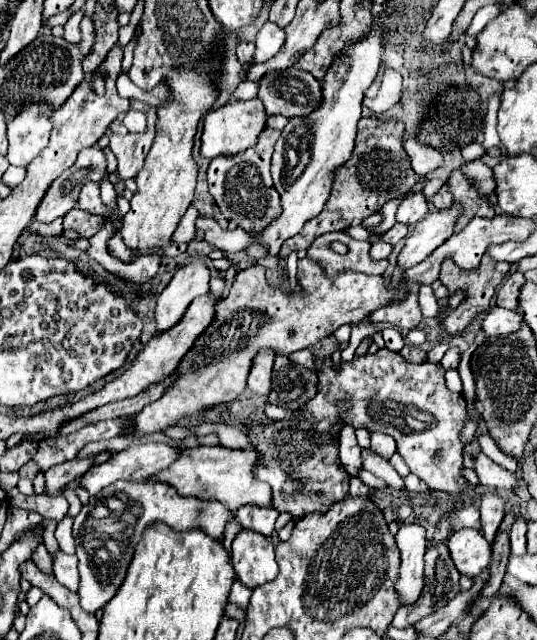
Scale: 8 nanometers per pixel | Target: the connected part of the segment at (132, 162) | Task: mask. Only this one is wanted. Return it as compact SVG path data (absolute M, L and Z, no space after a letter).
M151 106L147 112L147 128L139 134L127 134L127 138L111 136L111 150L119 162L121 178L133 178L145 162L145 156L155 140L155 124L157 124L157 108Z

